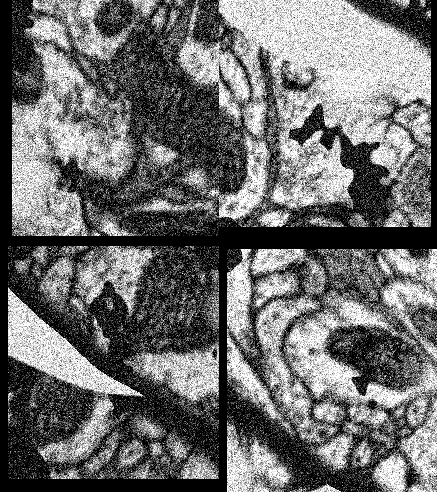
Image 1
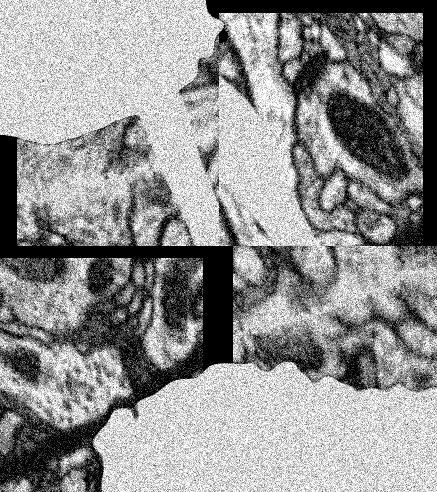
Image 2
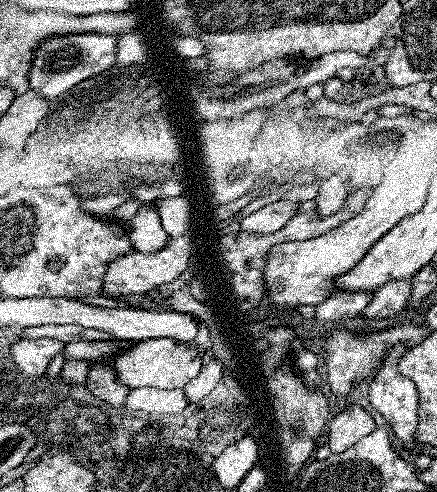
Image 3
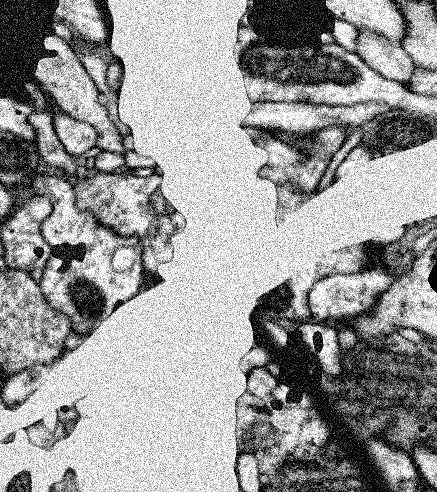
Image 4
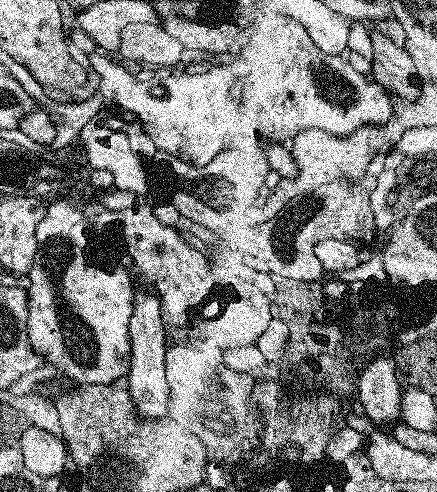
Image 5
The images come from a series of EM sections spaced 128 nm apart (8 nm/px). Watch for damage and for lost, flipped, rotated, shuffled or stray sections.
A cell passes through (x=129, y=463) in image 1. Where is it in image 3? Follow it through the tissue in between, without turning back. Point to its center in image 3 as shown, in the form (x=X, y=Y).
(x=73, y=374)

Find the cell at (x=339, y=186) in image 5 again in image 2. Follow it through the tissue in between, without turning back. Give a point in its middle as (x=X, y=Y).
(x=313, y=257)

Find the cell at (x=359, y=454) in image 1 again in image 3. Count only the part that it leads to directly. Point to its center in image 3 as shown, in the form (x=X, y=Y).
(x=268, y=220)

